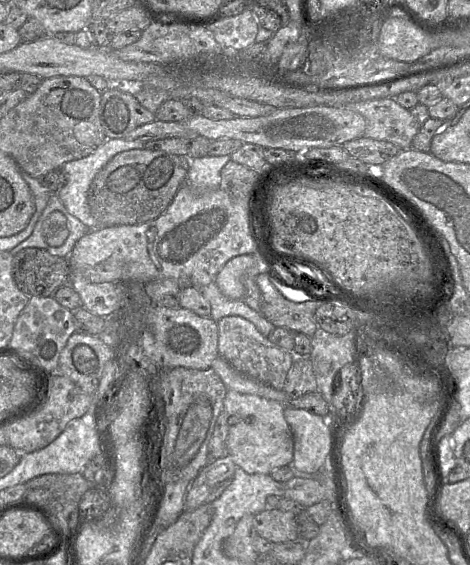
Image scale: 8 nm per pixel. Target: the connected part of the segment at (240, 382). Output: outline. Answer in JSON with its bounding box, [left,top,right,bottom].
[211,356,290,406]

